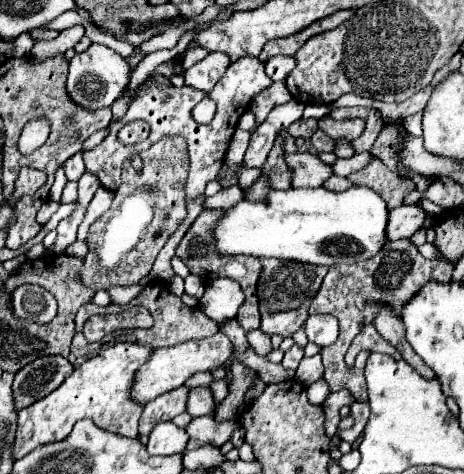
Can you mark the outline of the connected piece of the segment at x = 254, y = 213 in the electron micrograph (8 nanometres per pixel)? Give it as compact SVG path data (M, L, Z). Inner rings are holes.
M352 186L344 192L330 192L326 188L290 188L272 190L264 202L240 200L234 208L226 210L226 216L216 222L214 236L220 254L252 254L278 260L300 260L308 264L358 264L362 260L374 258L386 238L388 210L384 200L364 186Z

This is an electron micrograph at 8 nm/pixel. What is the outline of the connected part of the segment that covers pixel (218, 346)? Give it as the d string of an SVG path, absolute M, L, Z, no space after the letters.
M218 332L210 338L188 340L188 342L170 346L170 348L156 348L156 352L152 352L152 360L148 360L148 364L144 364L144 368L140 368L140 372L136 374L132 398L146 404L160 394L174 390L176 386L182 386L196 372L214 372L216 368L226 364L232 354L234 354L234 346L228 340L228 336L222 332Z

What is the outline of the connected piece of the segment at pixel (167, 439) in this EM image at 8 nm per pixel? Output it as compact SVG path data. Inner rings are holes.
M160 422L156 424L156 428L152 430L152 434L148 436L148 454L178 454L186 450L186 442L188 436L184 432L184 428L178 428L172 422Z

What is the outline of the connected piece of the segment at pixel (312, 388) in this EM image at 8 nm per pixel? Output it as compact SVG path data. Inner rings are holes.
M318 380L316 384L310 384L308 388L306 388L306 394L308 394L308 400L312 402L312 404L322 404L326 398L328 398L328 394L330 394L330 388L328 388L328 384L324 382L324 380Z

